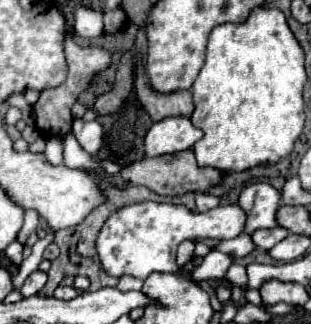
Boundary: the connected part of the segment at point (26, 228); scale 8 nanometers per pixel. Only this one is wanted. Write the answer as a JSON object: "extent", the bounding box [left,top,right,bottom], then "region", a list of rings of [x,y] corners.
{"extent":[17,210,39,244],"region":[[[25,210],[25,222],[23,222],[23,228],[21,228],[21,234],[17,236],[21,244],[25,244],[25,238],[37,228],[39,224],[39,214],[35,210]]]}

